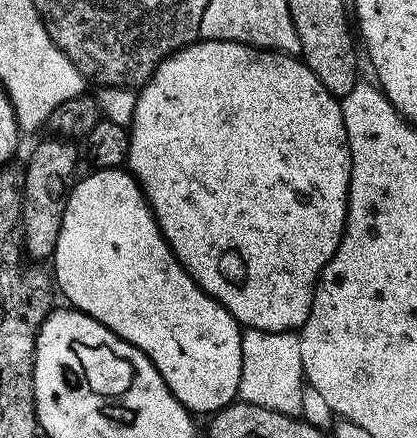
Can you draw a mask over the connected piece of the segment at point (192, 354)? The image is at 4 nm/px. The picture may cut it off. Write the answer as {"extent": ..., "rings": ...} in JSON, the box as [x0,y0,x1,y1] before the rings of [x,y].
{"extent":[52,169,243,415],"rings":[[[94,169],[90,171],[87,177],[79,176],[75,180],[70,196],[66,198],[66,210],[64,219],[60,227],[58,242],[54,248],[52,258],[52,277],[62,288],[62,293],[67,297],[69,304],[78,309],[81,313],[86,313],[92,319],[96,319],[104,327],[108,327],[117,337],[123,337],[129,345],[134,345],[145,357],[160,371],[164,383],[176,395],[176,399],[183,407],[189,409],[191,414],[206,413],[213,415],[220,410],[225,409],[227,405],[234,404],[238,397],[238,388],[240,387],[240,375],[242,374],[242,334],[243,330],[238,324],[238,320],[231,315],[221,303],[212,299],[199,287],[195,281],[190,278],[188,271],[182,264],[174,258],[174,252],[170,249],[170,244],[164,239],[160,227],[154,218],[154,212],[150,210],[150,205],[146,201],[146,196],[142,194],[142,189],[138,186],[138,181],[134,174],[121,169]]]}

